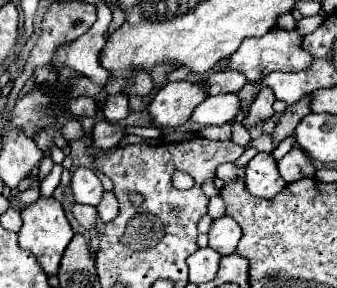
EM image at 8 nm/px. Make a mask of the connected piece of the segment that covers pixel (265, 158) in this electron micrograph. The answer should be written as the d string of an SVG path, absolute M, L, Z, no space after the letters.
M258 153L246 167L244 167L244 185L250 195L272 199L284 187L284 179L278 175L276 161L268 153Z

